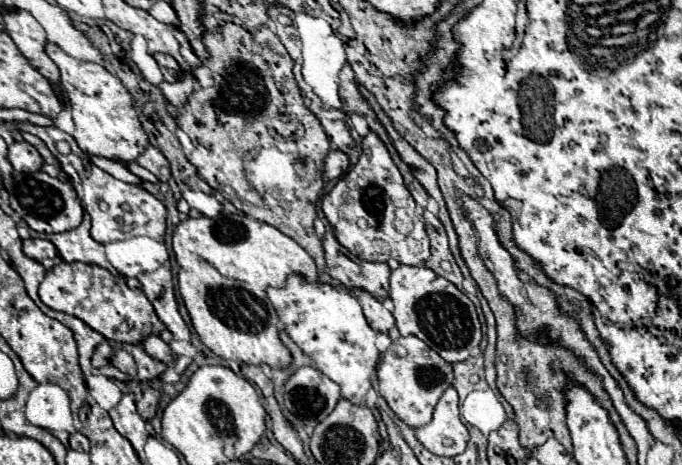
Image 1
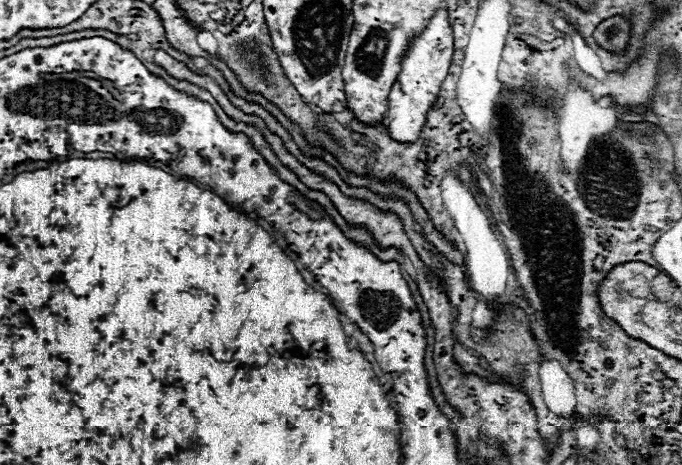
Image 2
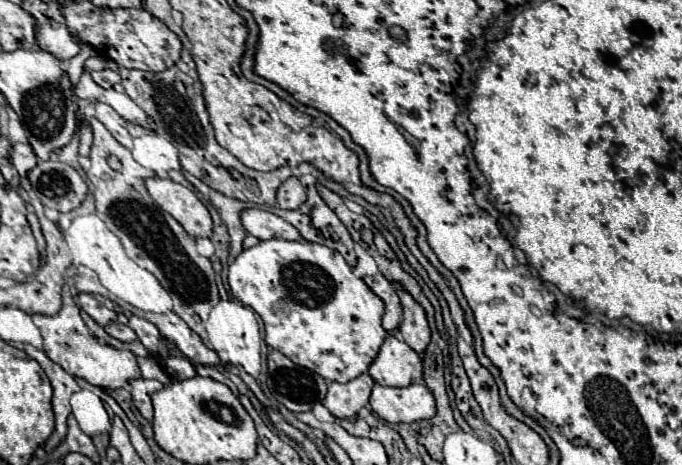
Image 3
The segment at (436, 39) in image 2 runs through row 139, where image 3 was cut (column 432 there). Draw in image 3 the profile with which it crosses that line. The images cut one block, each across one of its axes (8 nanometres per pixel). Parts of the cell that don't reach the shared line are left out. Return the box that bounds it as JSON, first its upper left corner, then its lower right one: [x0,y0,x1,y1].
[370,384,436,422]

